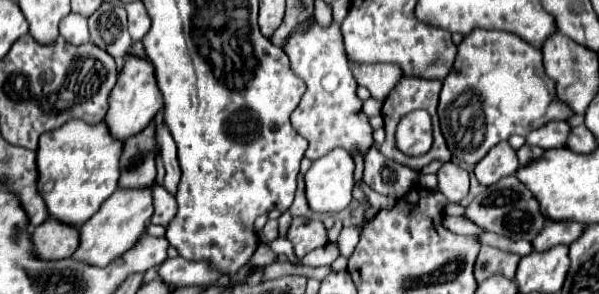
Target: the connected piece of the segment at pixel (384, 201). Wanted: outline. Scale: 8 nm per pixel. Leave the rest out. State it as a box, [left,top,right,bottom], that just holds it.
[359,178,395,210]

